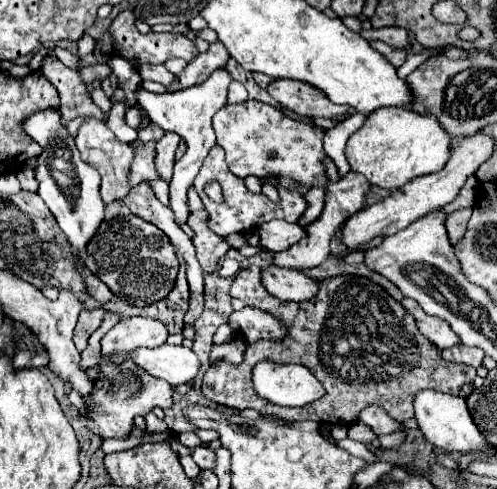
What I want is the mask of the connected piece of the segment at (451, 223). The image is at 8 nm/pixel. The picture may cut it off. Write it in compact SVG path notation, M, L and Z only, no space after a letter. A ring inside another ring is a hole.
M464 208L464 210L456 210L452 214L446 216L446 230L448 230L448 238L450 238L450 244L456 244L466 232L466 222L470 220L470 214L472 214L472 208Z

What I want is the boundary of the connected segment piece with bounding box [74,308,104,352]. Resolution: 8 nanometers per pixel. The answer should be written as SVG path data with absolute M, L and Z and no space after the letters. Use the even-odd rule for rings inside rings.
M94 308L94 310L82 310L78 316L78 324L74 330L74 344L82 352L86 348L86 340L90 334L100 326L104 316L104 308Z

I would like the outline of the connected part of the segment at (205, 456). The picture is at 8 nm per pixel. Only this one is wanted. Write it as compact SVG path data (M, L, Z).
M196 446L196 448L190 448L190 456L192 456L192 460L204 470L212 470L214 468L214 458L216 458L216 454L212 452L212 450L208 450L208 448L202 448L202 446Z

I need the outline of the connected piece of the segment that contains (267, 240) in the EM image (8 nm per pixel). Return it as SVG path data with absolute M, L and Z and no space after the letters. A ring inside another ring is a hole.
M270 220L258 228L260 244L272 252L288 250L292 244L306 238L306 228L286 220Z

